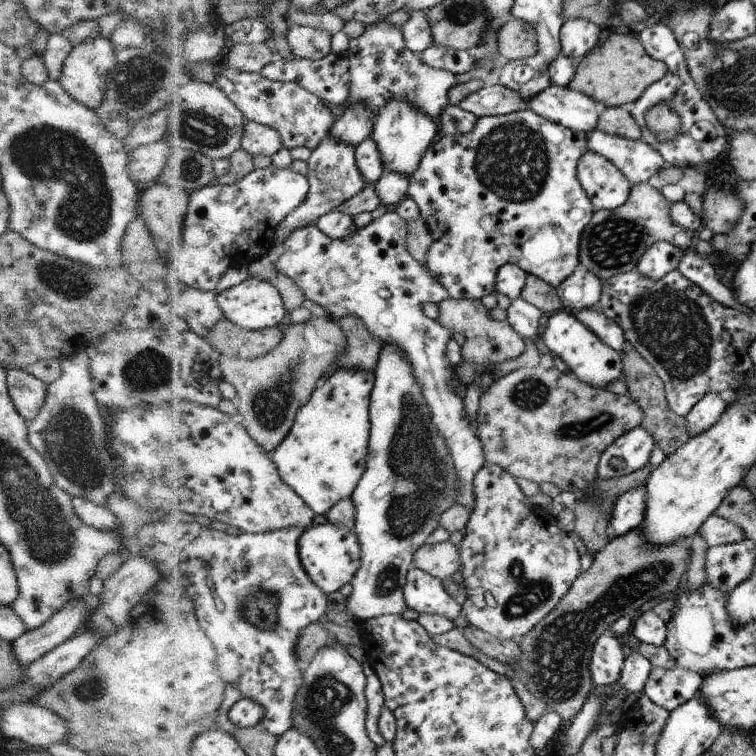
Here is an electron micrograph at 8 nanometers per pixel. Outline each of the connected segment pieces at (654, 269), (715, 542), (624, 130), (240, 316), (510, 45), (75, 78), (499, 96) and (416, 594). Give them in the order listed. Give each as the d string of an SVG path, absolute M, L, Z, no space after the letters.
M657 242L656 245L650 246L644 256L640 258L636 270L640 274L646 275L646 278L660 280L666 274L672 273L678 268L683 250L673 243Z
M716 512L705 521L697 532L706 540L709 547L740 542L745 538L742 527L730 519L722 518Z
M627 106L606 107L606 110L600 114L598 130L602 130L604 134L621 136L630 140L638 140L642 136L642 130L632 118Z
M251 274L242 283L220 292L218 300L226 318L248 330L278 327L278 324L282 324L288 318L289 312L286 310L286 302L282 298L280 288L276 287L276 282L262 276Z
M514 18L506 22L499 33L498 54L506 60L533 57L538 49L537 30L533 23Z
M100 36L92 42L83 42L73 47L72 52L62 65L62 74L59 78L62 88L82 106L96 110L105 99L108 72L112 70L117 59L115 52L110 39Z
M502 85L482 87L457 105L478 118L507 115L530 108L529 102L526 102L518 92Z
M415 564L409 572L405 595L409 608L419 615L442 615L453 621L462 610L462 606L442 590L442 582L438 578L420 570Z

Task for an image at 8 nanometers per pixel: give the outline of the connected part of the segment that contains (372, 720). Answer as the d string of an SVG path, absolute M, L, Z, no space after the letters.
M369 661L365 663L365 671L369 680L367 686L367 697L370 703L368 708L368 730L370 736L379 747L386 746L389 742L382 734L379 725L382 712L387 706L383 682L380 680L380 676L378 676L378 673L374 670L374 667Z

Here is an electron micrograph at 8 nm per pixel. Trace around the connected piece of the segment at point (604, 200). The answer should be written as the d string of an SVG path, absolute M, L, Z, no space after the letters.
M590 150L581 158L578 171L581 186L592 200L595 211L617 209L629 200L632 192L629 178L601 154Z

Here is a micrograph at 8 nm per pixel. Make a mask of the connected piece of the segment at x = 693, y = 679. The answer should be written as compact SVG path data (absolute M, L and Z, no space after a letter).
M653 667L644 685L644 694L670 713L696 697L704 684L704 677L682 668Z

